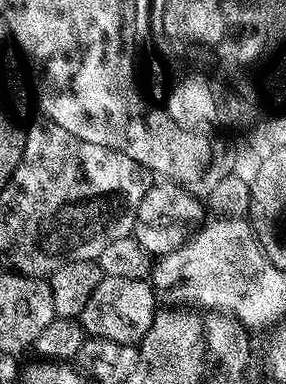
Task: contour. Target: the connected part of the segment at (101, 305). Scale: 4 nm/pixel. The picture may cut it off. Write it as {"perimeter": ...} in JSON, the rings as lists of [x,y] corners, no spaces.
{"perimeter":[[[104,276],[79,316],[79,324],[89,337],[137,345],[149,331],[158,313],[156,295],[147,279]]]}

